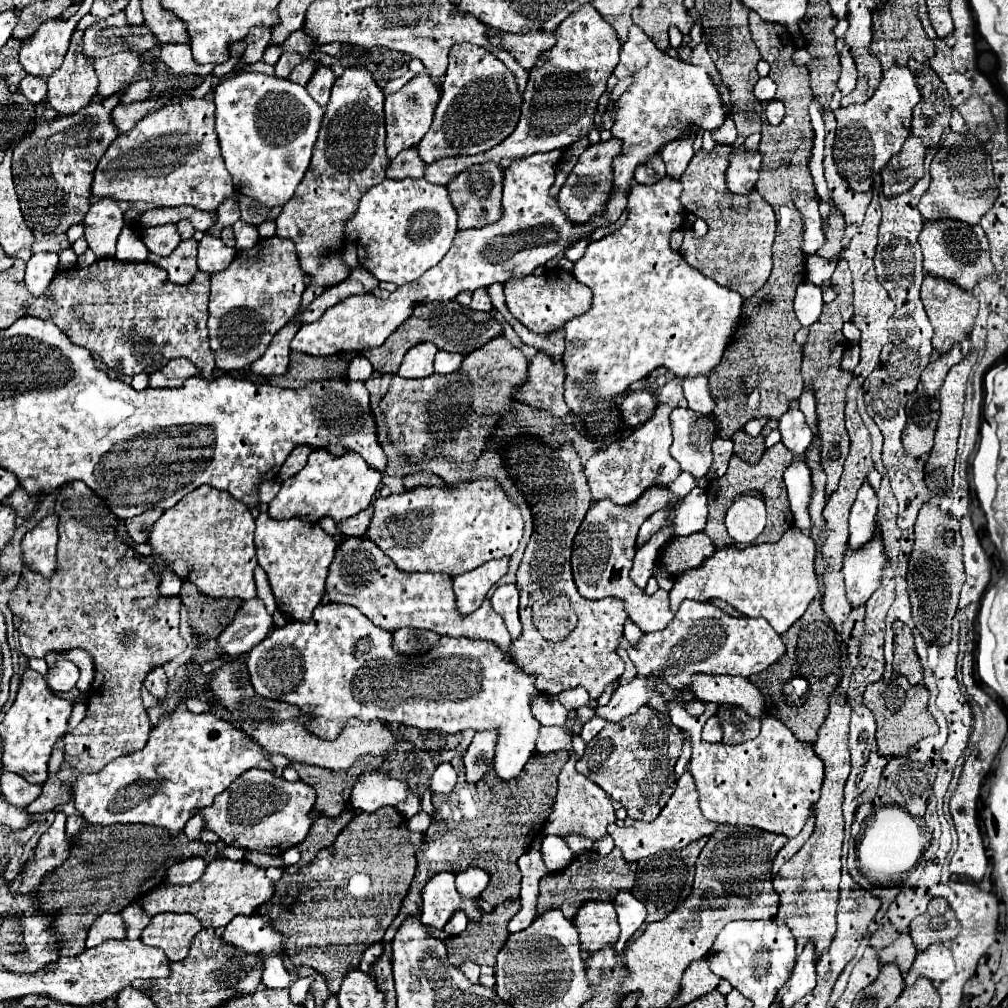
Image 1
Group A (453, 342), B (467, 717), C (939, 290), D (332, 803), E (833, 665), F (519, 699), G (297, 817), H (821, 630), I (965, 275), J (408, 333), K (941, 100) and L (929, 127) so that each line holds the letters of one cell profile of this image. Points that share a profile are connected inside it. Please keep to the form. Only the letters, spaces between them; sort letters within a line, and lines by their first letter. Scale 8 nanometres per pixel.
A J
B F
C
D
E H
G
I
K L

